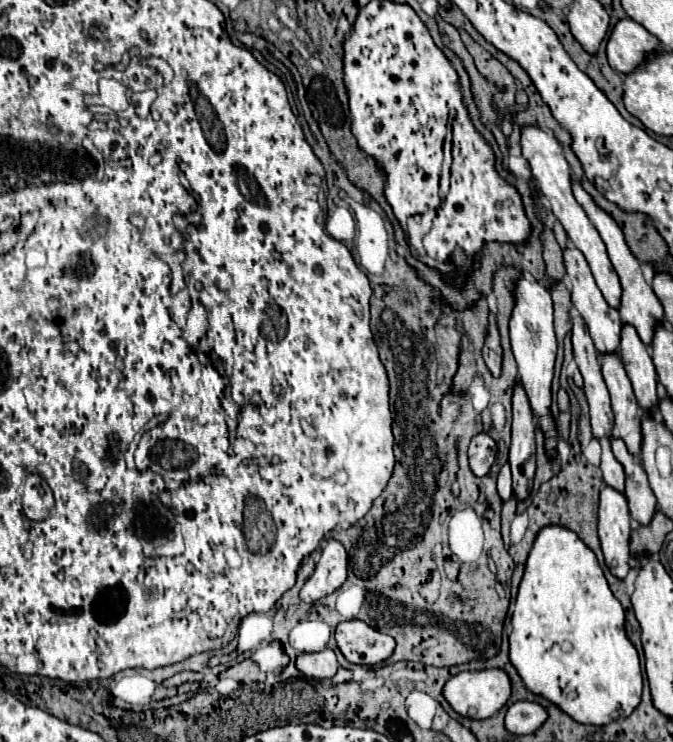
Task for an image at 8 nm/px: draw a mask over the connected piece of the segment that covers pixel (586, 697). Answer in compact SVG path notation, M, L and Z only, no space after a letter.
M544 527L528 555L512 613L510 663L528 691L548 699L582 725L608 725L620 717L628 717L640 703L640 659L624 631L624 609L612 595L596 555L566 527Z

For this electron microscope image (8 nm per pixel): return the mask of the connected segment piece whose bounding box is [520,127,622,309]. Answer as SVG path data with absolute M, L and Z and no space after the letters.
M522 127L522 155L526 157L526 161L530 163L530 169L532 169L532 175L540 187L540 191L544 193L544 197L548 199L550 203L550 209L552 213L558 217L558 221L562 223L562 227L566 229L572 245L582 251L594 279L596 279L596 285L600 287L606 303L614 309L620 307L620 297L622 297L622 287L620 287L620 279L608 259L608 253L606 253L606 245L604 241L600 239L600 233L596 231L596 227L592 225L592 221L588 219L586 211L582 209L582 205L574 199L572 195L572 177L570 177L570 169L568 169L568 163L562 155L562 147L560 143L556 141L556 137L544 133L542 129L538 127Z

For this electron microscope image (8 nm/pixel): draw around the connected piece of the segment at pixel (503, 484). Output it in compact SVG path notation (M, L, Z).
M504 463L498 475L498 493L502 497L502 501L508 501L514 493L512 493L512 475L510 475L510 465Z

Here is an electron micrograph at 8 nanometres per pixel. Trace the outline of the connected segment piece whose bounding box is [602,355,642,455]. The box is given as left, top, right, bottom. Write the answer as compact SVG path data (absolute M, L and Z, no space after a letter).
M602 355L602 375L604 375L604 381L612 397L614 435L626 443L632 455L640 455L642 413L640 413L638 401L634 399L630 379L618 355Z

